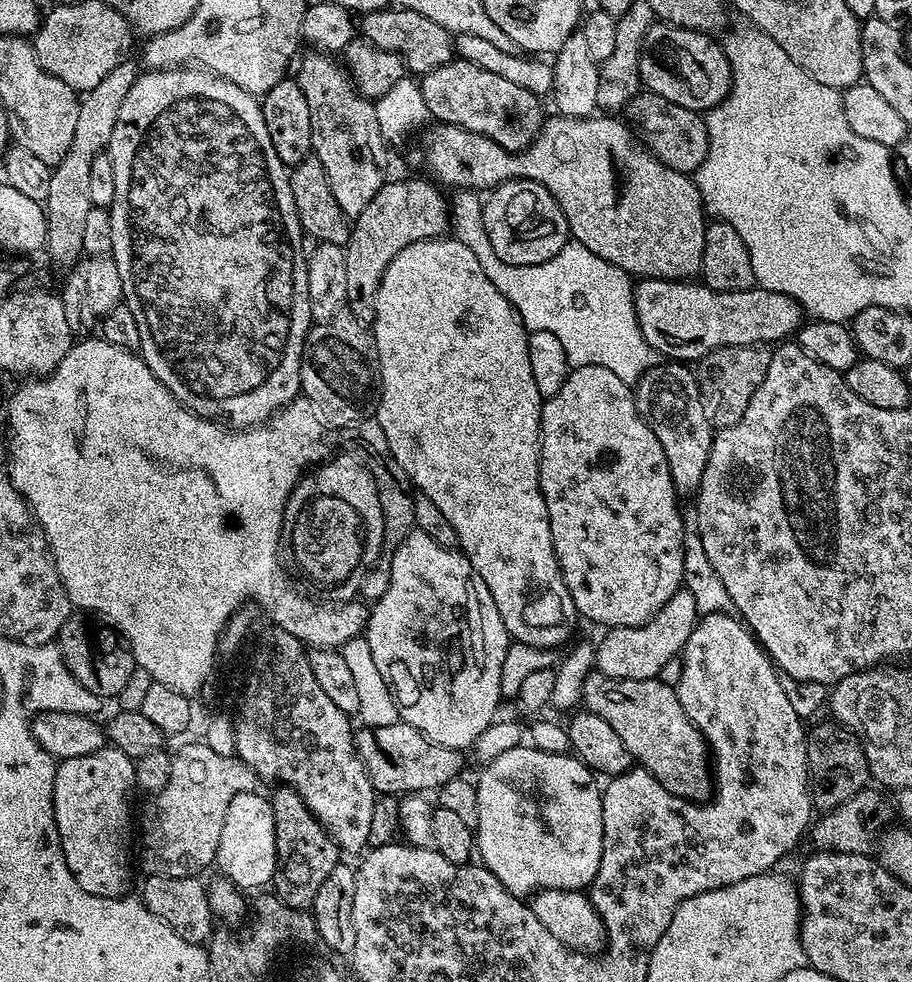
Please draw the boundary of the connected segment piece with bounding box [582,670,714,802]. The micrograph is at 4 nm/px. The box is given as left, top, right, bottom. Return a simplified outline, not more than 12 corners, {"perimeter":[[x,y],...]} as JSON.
{"perimeter":[[595,670],[582,702],[670,794],[714,795],[708,739],[659,679]]}

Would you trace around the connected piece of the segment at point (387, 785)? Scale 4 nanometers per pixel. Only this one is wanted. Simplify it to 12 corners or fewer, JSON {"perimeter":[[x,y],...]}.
{"perimeter":[[414,726],[361,727],[356,753],[380,794],[439,790],[465,753]]}

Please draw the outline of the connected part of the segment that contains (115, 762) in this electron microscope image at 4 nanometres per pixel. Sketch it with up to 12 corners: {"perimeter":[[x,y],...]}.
{"perimeter":[[56,765],[54,822],[86,894],[129,891],[136,765]]}

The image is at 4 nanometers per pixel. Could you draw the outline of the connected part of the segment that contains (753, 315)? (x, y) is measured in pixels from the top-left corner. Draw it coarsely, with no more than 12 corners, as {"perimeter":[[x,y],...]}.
{"perimeter":[[641,279],[636,317],[672,362],[772,346],[798,301],[759,286]]}

